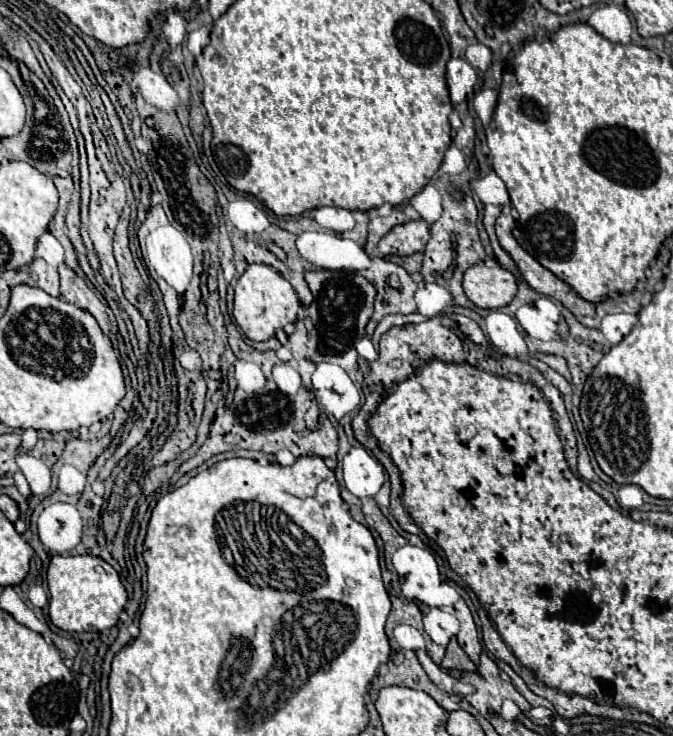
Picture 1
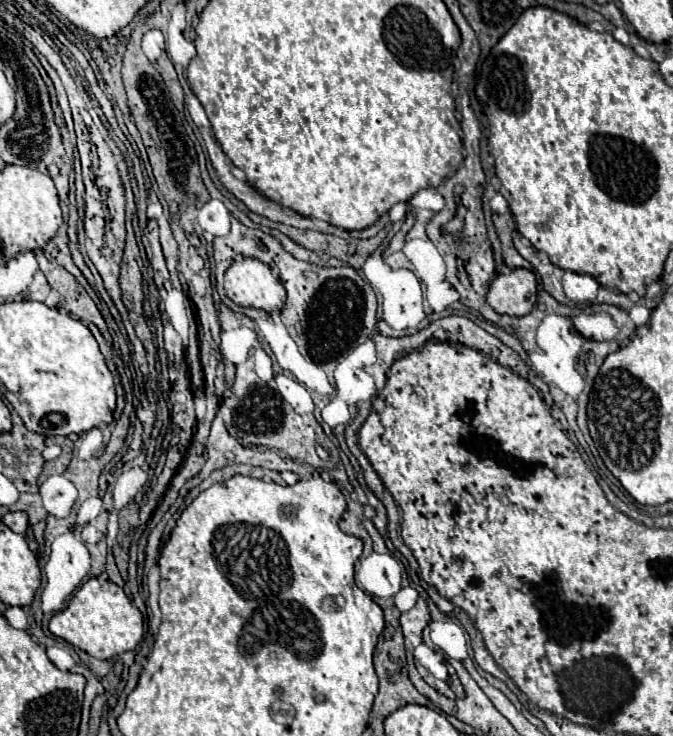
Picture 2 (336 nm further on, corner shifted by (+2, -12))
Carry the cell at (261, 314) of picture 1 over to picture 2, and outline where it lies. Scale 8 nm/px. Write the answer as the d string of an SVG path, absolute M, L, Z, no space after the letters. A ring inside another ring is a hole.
M241 258L241 260L235 260L229 270L225 272L225 294L239 306L245 306L245 308L259 308L267 314L271 312L281 312L283 306L285 306L285 300L287 300L287 294L285 294L285 288L283 284L273 276L271 268L255 258Z

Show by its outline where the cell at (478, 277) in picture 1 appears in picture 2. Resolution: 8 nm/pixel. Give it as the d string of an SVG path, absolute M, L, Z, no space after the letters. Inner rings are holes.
M517 268L509 274L499 274L489 290L487 304L497 314L507 316L525 316L537 298L537 278L531 270Z

